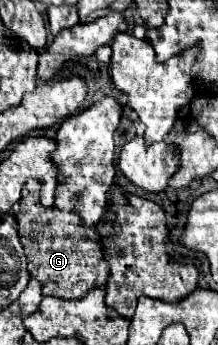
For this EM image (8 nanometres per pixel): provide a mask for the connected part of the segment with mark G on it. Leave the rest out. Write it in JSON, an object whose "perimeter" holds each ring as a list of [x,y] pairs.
{"perimeter":[[[28,179],[16,211],[18,233],[28,255],[28,271],[42,283],[42,293],[60,299],[80,299],[94,287],[106,287],[108,261],[104,259],[104,243],[96,227],[76,223],[76,213],[44,207],[40,203],[40,181]]]}

